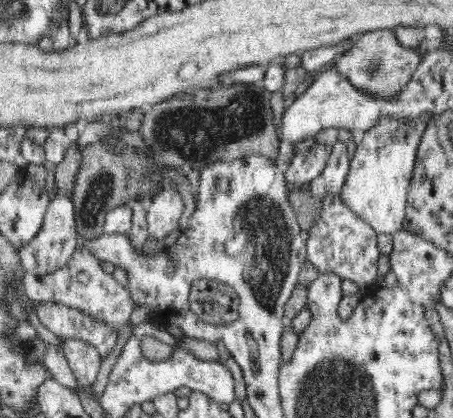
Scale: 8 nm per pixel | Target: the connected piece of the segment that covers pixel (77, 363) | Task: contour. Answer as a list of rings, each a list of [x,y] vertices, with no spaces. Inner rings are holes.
[[[65,338],[61,340],[61,351],[68,365],[77,377],[77,386],[85,387],[87,393],[95,398],[92,386],[100,371],[101,356],[97,347],[81,338]]]

